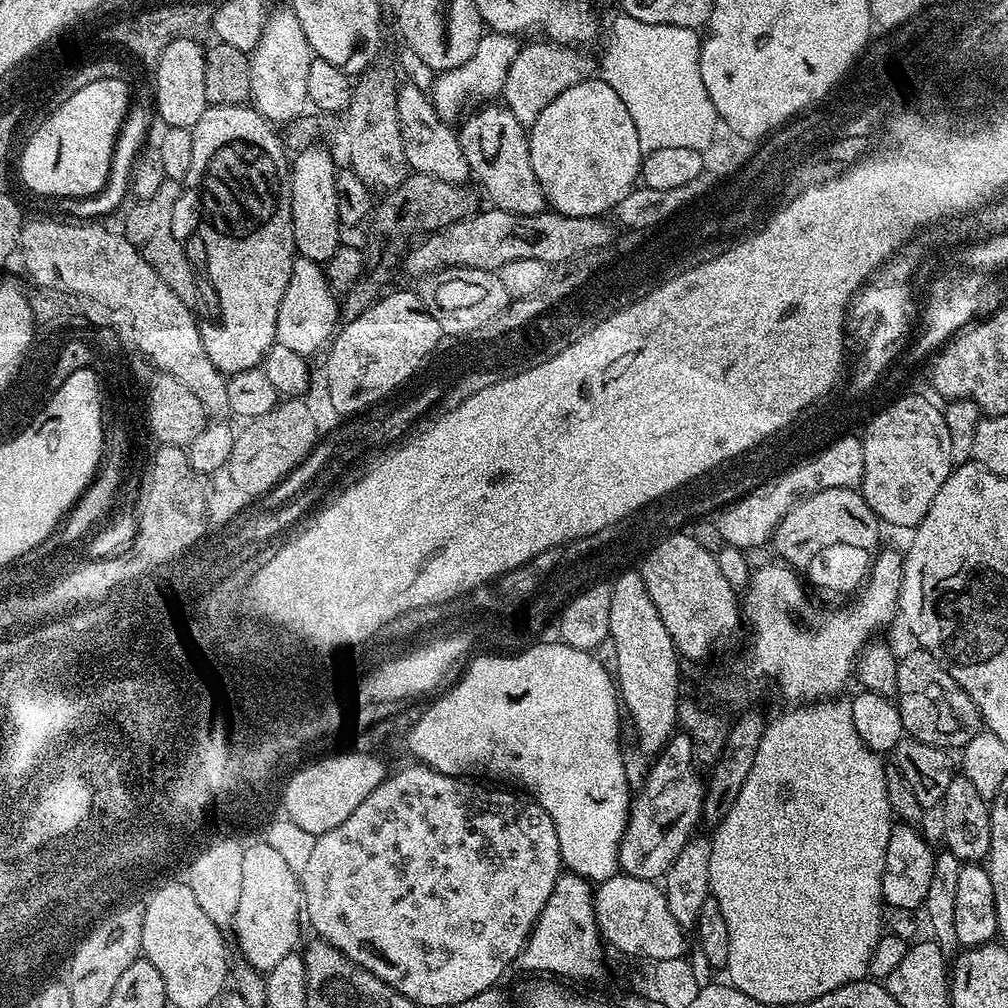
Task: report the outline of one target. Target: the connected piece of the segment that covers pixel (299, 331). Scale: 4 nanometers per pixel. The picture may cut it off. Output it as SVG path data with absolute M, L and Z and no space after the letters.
M303 258L297 259L288 275L288 285L278 306L276 343L286 346L286 350L294 350L299 356L311 357L315 348L323 349L333 339L338 328L336 320L338 321L338 300L330 291L328 281L324 279L321 265Z

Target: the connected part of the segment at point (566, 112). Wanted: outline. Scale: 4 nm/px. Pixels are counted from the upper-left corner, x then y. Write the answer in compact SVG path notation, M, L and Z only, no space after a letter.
M589 78L583 84L575 84L570 90L566 90L561 96L554 98L554 102L550 106L546 106L546 110L542 110L542 114L530 128L528 153L530 154L530 162L534 166L534 174L540 183L543 199L547 203L549 200L552 203L549 205L564 216L595 216L600 218L605 215L603 212L611 213L619 201L626 198L628 192L633 190L642 172L642 149L638 138L638 130L634 126L634 118L630 118L630 110L626 110L622 98L618 98L618 94L611 86L604 83L603 79L600 78Z

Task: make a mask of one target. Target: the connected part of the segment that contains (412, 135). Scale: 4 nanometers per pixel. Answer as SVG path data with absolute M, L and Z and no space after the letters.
M404 82L401 88L395 89L394 97L396 114L402 130L405 165L413 173L430 175L434 180L448 184L463 185L463 180L469 179L470 176L464 149L460 147L459 139L444 129L447 127L437 116L436 109L432 107L429 93L419 84Z

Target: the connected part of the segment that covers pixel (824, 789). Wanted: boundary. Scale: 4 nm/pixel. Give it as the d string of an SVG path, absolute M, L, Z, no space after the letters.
M824 698L819 702L808 702L803 706L792 706L776 721L764 729L764 737L758 746L750 774L742 782L736 801L730 806L715 829L716 836L711 837L712 857L709 859L710 892L722 906L726 926L730 930L730 958L726 969L731 987L745 992L750 998L772 1004L796 1004L802 1006L807 1000L830 994L856 980L863 980L869 975L868 963L872 961L872 952L880 941L880 908L884 894L884 855L888 849L888 839L894 827L892 804L888 801L888 780L884 777L884 768L880 765L881 757L867 748L854 728L852 705L847 699Z

